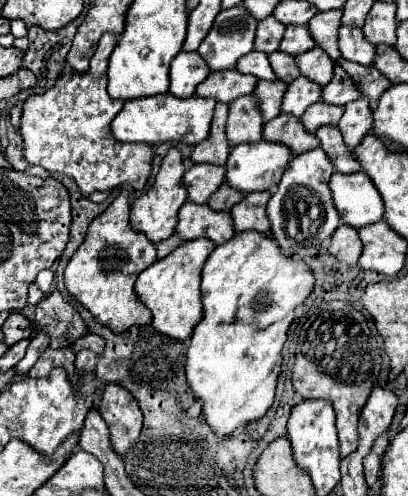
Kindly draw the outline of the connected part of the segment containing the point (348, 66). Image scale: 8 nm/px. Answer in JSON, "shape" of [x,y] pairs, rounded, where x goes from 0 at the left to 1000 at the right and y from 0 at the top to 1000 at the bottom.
{"shape":[[[831,115],[821,127],[836,131],[836,135],[850,143],[850,151],[865,159],[870,175],[880,179],[880,188],[904,200],[909,224],[924,220],[924,204],[929,204],[934,188],[939,188],[958,167],[944,163],[944,155],[934,155],[934,147],[924,147],[924,139],[914,139],[914,131],[895,135],[895,131],[855,127],[855,123],[846,123],[841,115]]]}

